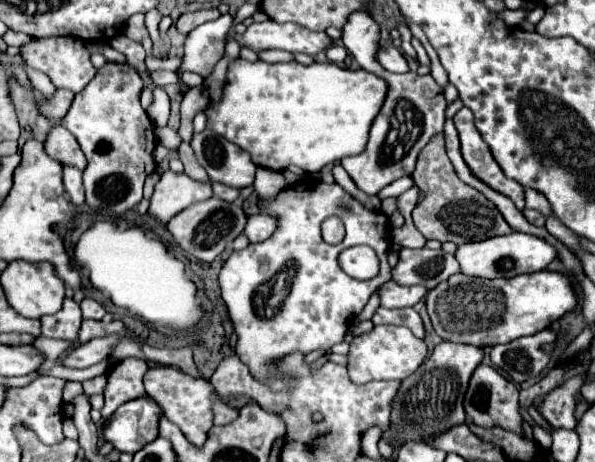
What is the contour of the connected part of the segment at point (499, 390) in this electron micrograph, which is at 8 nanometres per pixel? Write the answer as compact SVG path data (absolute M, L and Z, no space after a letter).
M479 365L469 381L469 389L465 395L465 413L467 417L471 417L471 421L475 425L481 427L493 427L499 425L503 429L513 429L513 431L521 431L523 429L523 419L519 413L519 391L515 387L515 383L507 381L499 371L495 371L489 365Z

